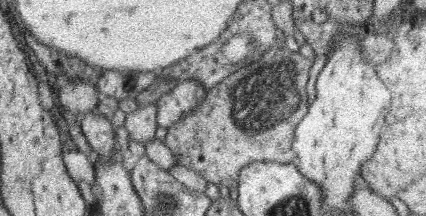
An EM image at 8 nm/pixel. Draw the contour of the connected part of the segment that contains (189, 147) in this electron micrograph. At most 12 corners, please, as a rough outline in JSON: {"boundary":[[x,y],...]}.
{"boundary":[[277,44],[167,129],[176,164],[236,189],[294,163],[313,60]]}

